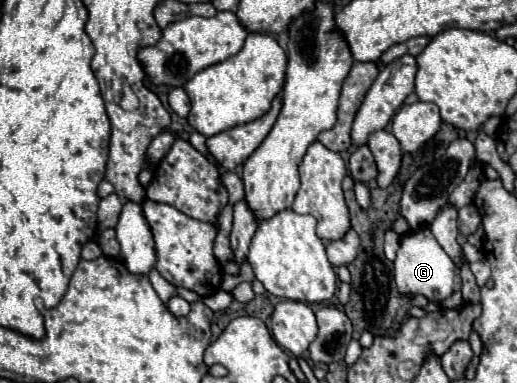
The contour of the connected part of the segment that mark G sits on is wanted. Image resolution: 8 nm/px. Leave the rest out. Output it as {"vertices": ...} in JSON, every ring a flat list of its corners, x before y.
{"vertices":[[429,228,409,232,401,238,401,246,399,246,397,258,395,258,395,282,403,296,423,294,429,302,443,302,453,292,461,290,459,268,445,254,445,250,437,244,437,240]]}

